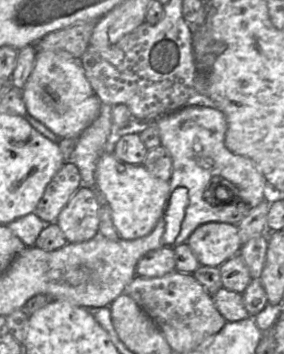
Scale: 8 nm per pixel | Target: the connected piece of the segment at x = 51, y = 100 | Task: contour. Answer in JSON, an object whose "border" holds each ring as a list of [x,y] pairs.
{"border":[[[63,51],[37,52],[22,95],[27,113],[59,138],[78,138],[97,118],[102,106],[85,76],[80,60]]]}

